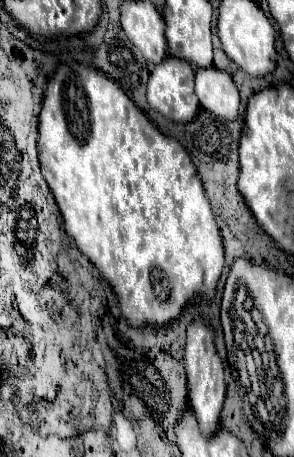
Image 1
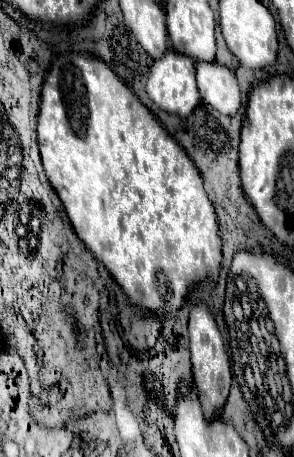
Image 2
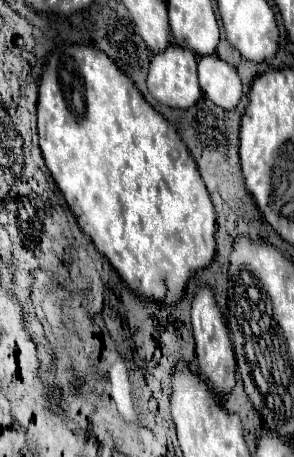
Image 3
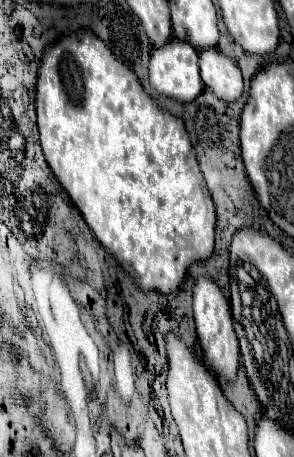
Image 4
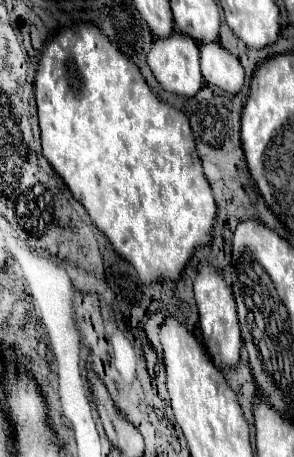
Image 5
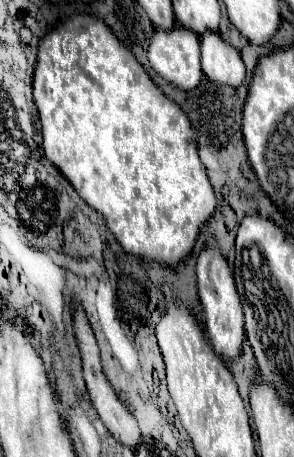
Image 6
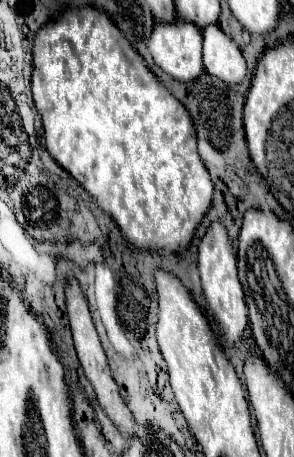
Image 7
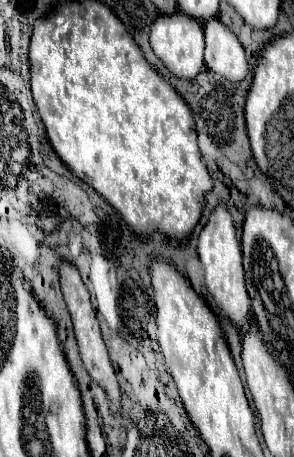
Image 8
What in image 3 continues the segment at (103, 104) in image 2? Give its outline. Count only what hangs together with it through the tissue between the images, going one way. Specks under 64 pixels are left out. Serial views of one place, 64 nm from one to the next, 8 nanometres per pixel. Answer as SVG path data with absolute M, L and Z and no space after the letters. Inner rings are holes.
M80 44L80 46L66 46L62 52L52 54L48 58L48 64L44 68L46 72L42 74L40 80L40 98L38 98L38 138L40 138L40 150L46 162L48 172L52 174L56 186L60 188L68 208L72 210L78 226L82 228L84 234L90 236L92 244L96 246L96 250L110 262L110 266L118 272L118 276L130 286L130 290L140 296L140 298L148 298L154 302L162 302L162 304L176 304L182 298L182 290L188 284L192 272L196 270L204 270L212 264L214 254L216 254L216 212L212 206L212 200L208 196L208 190L200 178L198 166L194 162L194 158L190 156L188 148L184 148L184 142L180 140L176 128L172 128L168 124L168 120L164 120L144 98L142 94L136 90L134 82L122 74L116 64L98 48L88 46L88 44Z

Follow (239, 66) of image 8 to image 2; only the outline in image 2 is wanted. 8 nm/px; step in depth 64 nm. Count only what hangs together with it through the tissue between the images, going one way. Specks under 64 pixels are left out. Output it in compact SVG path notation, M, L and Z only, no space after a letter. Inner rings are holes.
M218 62L214 64L196 64L196 82L198 82L198 92L202 100L218 110L224 116L234 116L240 108L240 88L236 82L236 74L220 66Z

